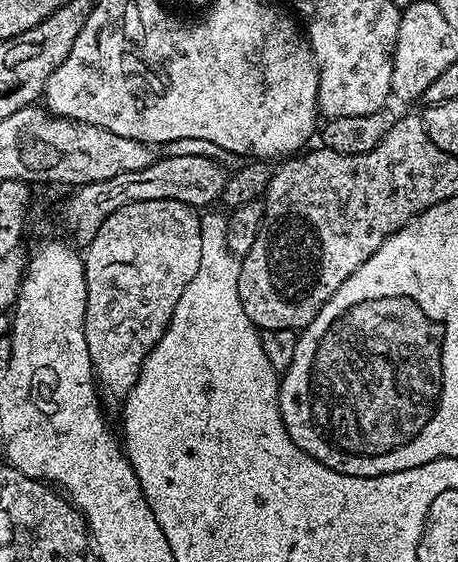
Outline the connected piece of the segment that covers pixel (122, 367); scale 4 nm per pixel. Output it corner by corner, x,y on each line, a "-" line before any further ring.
142,200
138,204
126,204
126,208
118,208
114,216
106,216
106,224
98,228
94,240
83,247
82,257
84,259
84,275
86,276
86,316
84,317
84,335
86,336
86,348
90,352
90,364
92,365
92,374
96,377
98,393
105,403
116,402
123,403
128,397
130,388
138,380
142,372
142,364
146,356
162,340
166,328
170,324
170,316
174,316
174,308
178,308
178,300
182,292
186,292
186,284
194,280
198,273
198,264
202,264
202,228
200,227
201,215
195,209
178,200

